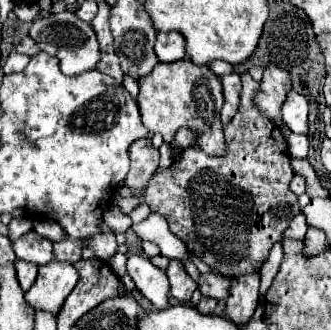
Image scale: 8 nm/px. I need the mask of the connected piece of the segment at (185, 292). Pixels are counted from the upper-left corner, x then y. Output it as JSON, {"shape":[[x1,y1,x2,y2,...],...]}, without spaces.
{"shape":[[173,259,169,263,167,277,169,277,169,285,171,285,171,295,175,297,175,301,189,303,193,291,197,289,197,283,187,275,185,267,177,259]]}

